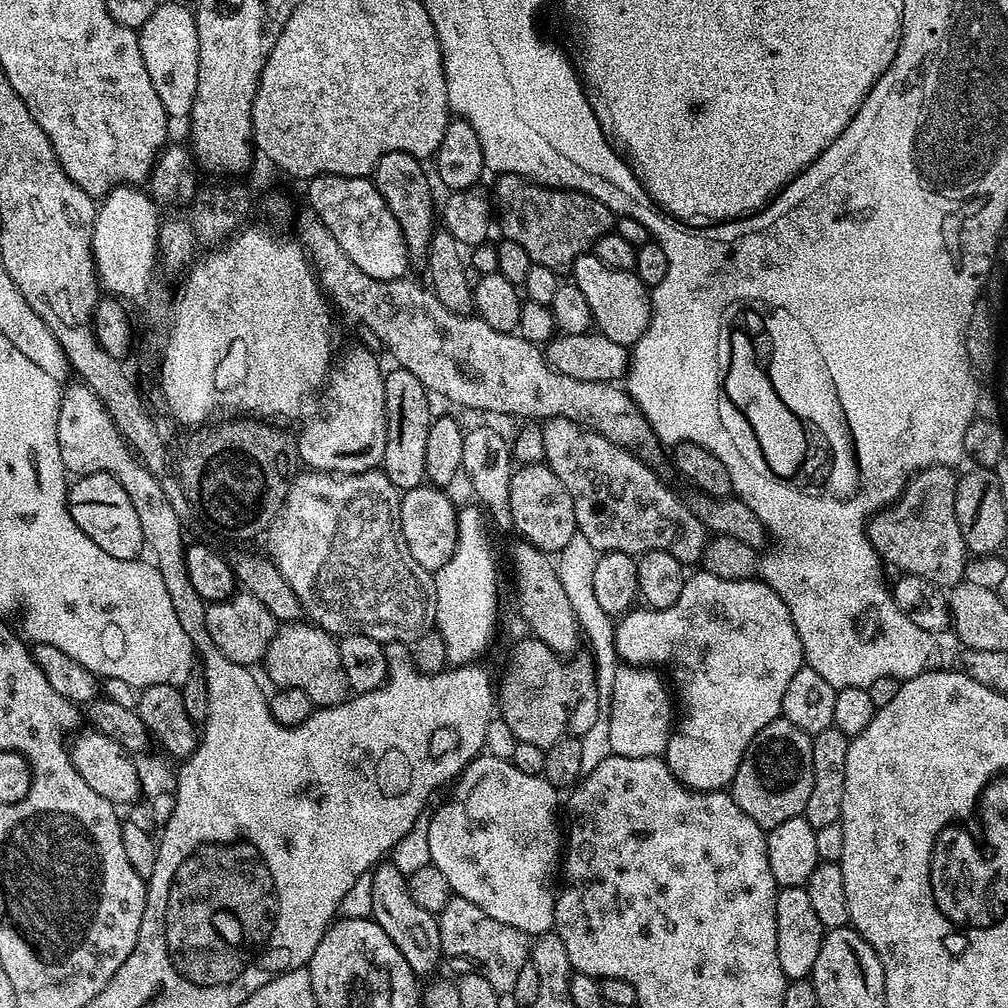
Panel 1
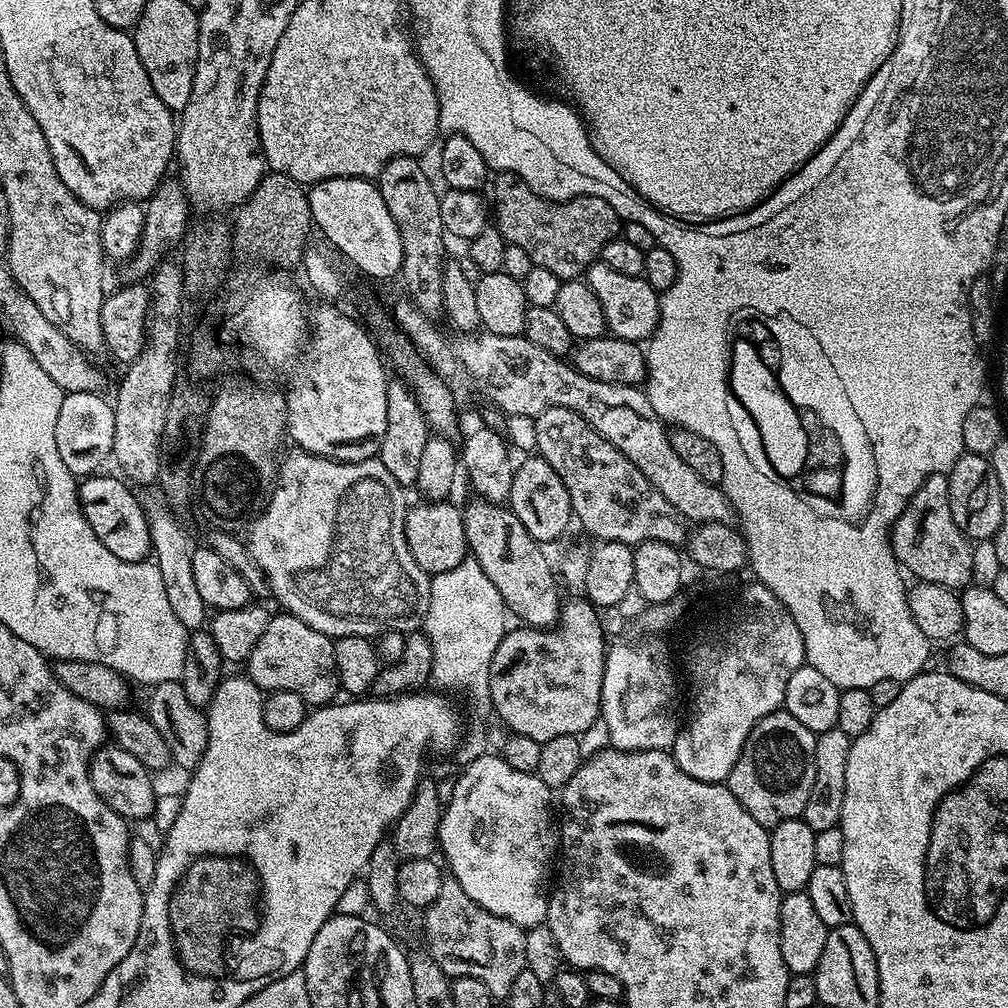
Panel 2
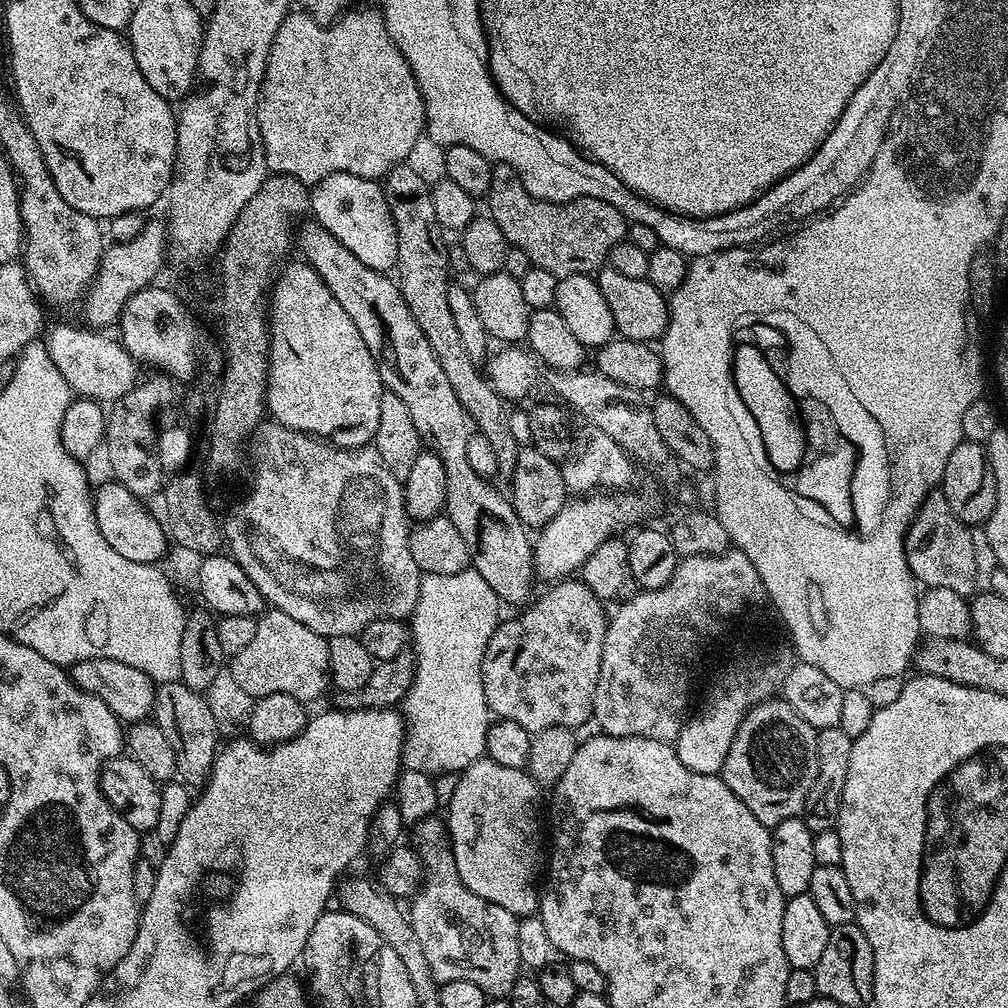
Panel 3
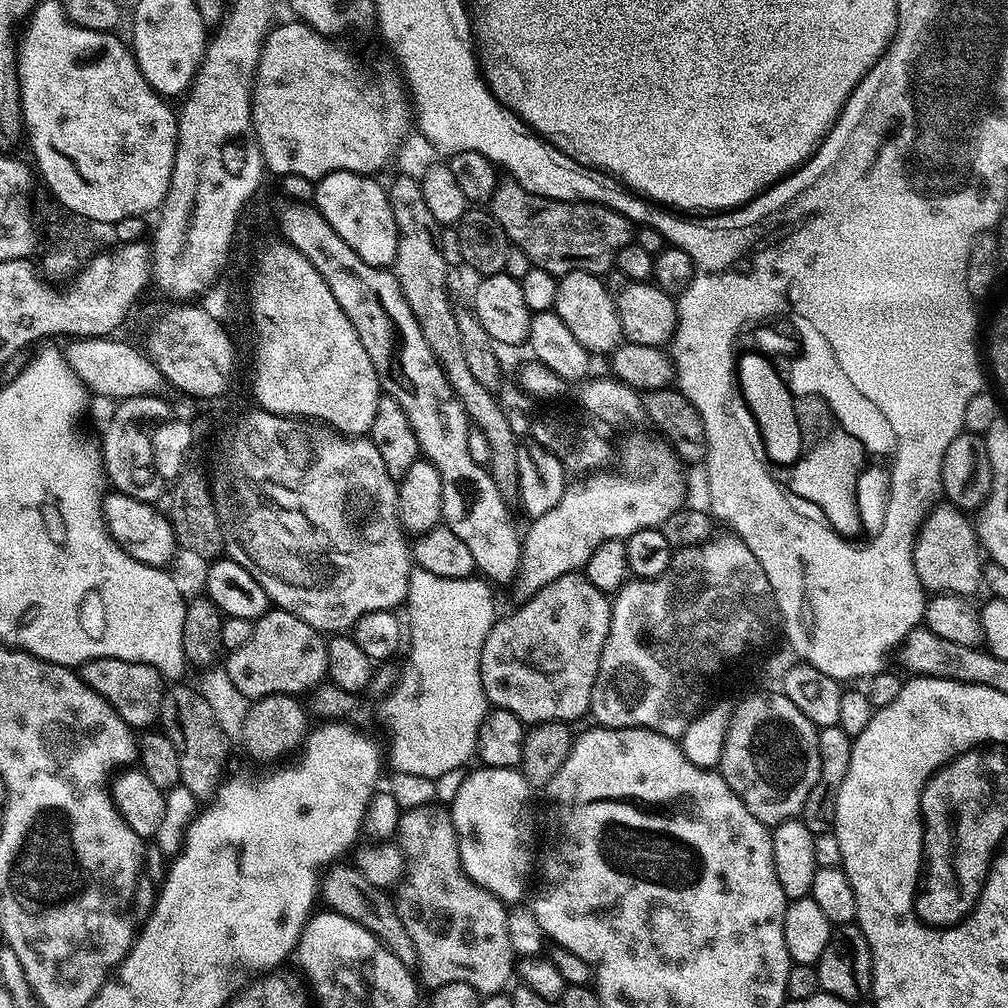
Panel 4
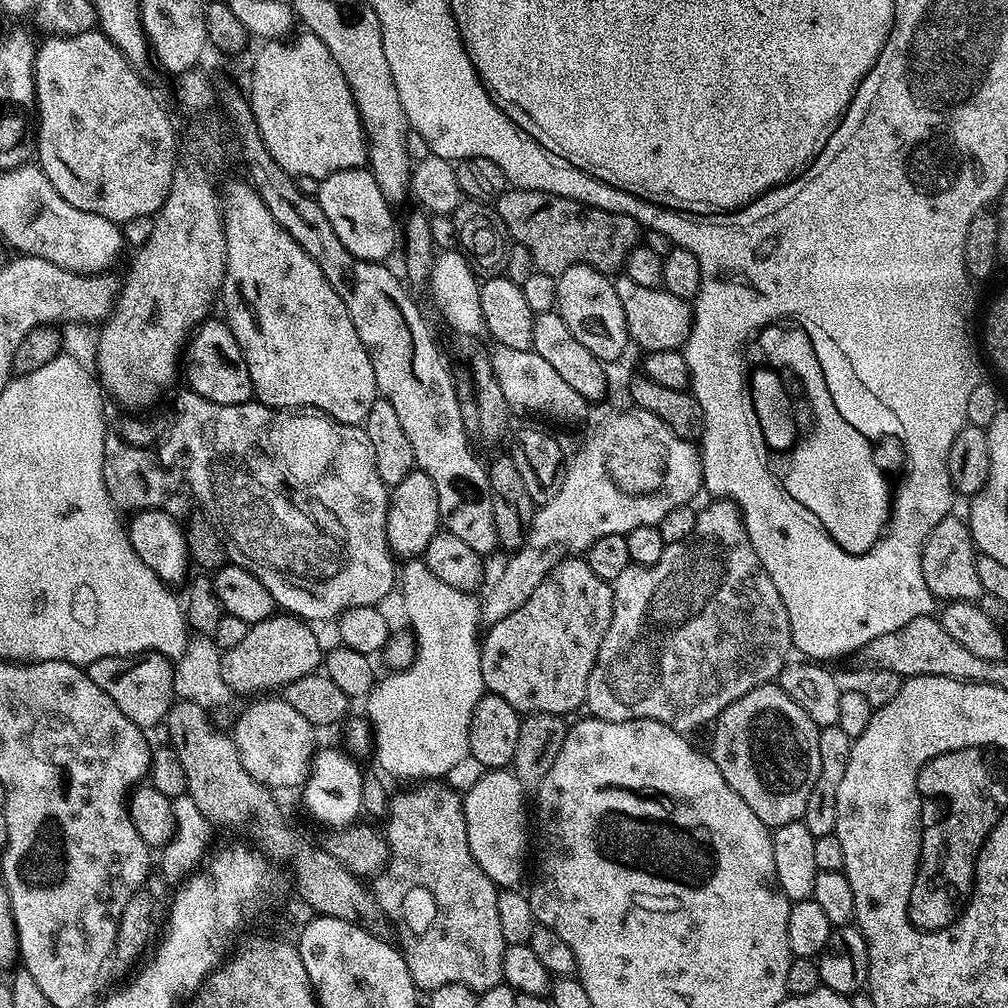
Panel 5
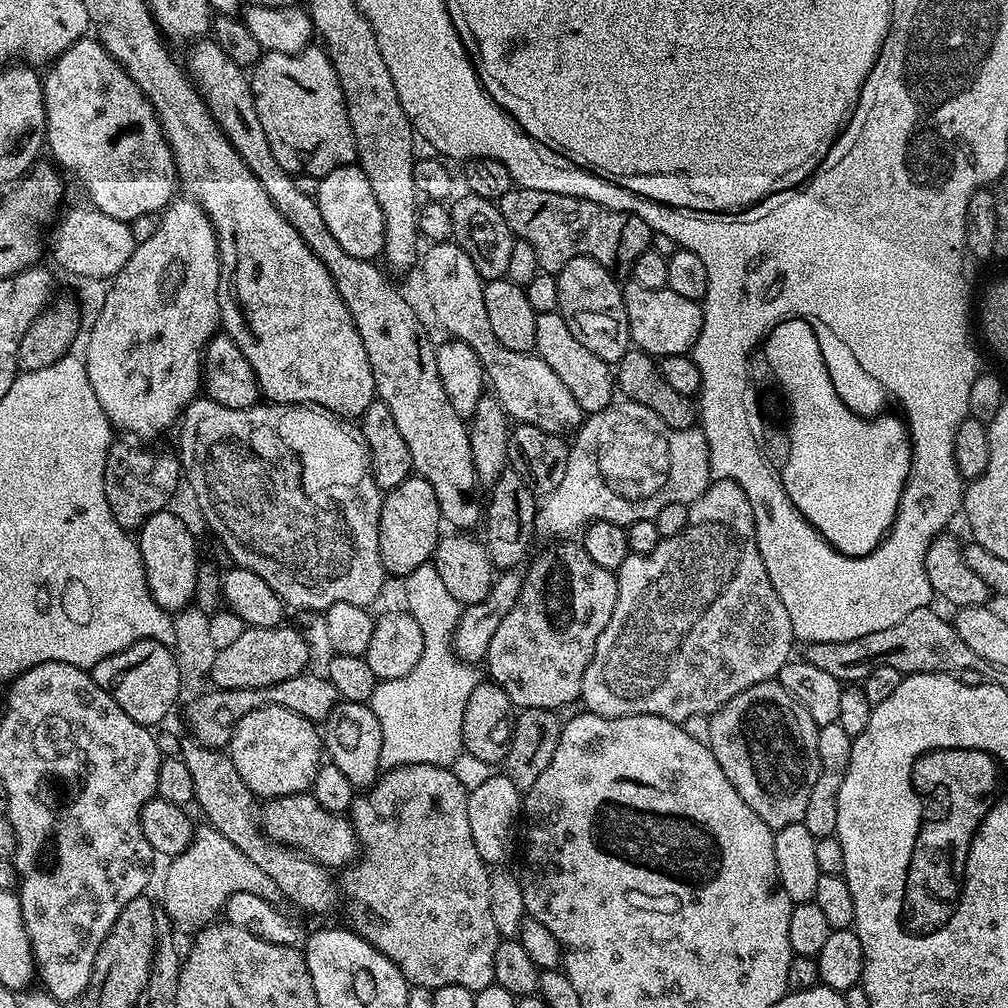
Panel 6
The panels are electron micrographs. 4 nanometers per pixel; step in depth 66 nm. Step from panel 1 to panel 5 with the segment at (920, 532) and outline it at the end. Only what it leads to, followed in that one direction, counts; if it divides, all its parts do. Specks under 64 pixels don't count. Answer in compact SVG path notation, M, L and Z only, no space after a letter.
M949 514L941 518L938 526L924 542L922 558L922 578L926 578L926 586L932 591L933 597L940 602L954 600L979 601L985 595L982 582L978 578L976 569L977 549L972 543L972 532L967 523L960 520L956 514Z

